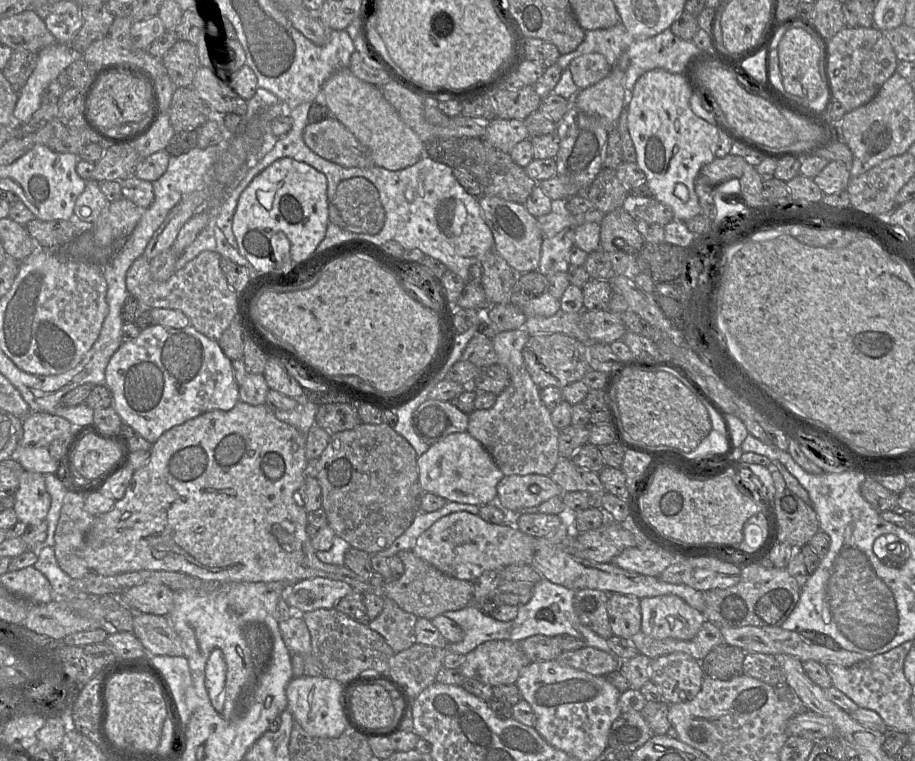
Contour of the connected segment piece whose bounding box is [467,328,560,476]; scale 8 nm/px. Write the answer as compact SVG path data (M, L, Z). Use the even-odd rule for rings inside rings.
M525 328L498 332L492 339L497 363L503 366L510 377L508 387L497 395L495 404L486 410L473 410L468 414L467 432L478 440L493 458L504 475L538 474L550 476L559 459L558 430L551 419L551 411L541 399L541 389L530 377L523 358L523 348L530 335Z

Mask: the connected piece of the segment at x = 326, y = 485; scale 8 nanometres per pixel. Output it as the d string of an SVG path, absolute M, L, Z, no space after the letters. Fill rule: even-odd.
M361 423L351 430L345 430L330 435L327 447L320 455L319 473L317 480L322 492L322 509L326 513L328 525L335 535L347 541L351 547L375 554L381 550L388 548L396 538L398 538L412 523L414 517L418 513L418 503L422 489L418 482L417 454L410 443L398 434L392 427L386 423L381 424L365 424Z

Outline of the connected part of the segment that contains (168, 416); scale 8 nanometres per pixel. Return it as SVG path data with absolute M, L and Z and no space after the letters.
M151 325L141 330L138 337L134 340L123 342L118 350L113 354L106 367L104 384L113 394L113 407L119 414L122 422L131 426L135 433L139 434L152 444L155 443L164 432L174 426L180 425L208 411L229 411L239 401L239 385L234 378L232 360L224 354L218 344L218 341L208 338L204 334L197 331L192 325L188 325L180 329L167 328L161 325Z

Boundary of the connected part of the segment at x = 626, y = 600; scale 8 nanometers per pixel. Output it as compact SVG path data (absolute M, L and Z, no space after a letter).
M609 594L607 611L613 635L630 639L641 631L640 599L636 596Z

